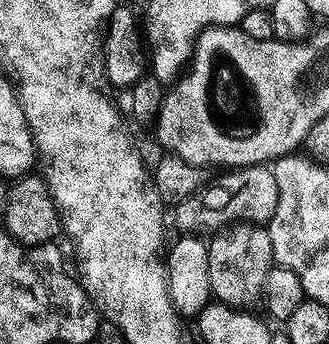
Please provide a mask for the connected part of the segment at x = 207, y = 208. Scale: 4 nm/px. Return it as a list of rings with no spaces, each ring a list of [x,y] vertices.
[[[269,164],[248,165],[233,171],[223,172],[223,177],[218,177],[214,182],[203,184],[202,188],[191,197],[184,198],[176,206],[178,213],[178,225],[182,231],[200,231],[196,229],[210,229],[217,231],[231,223],[268,223],[272,215],[276,215],[276,203],[278,192],[276,191],[276,179],[273,168]]]

